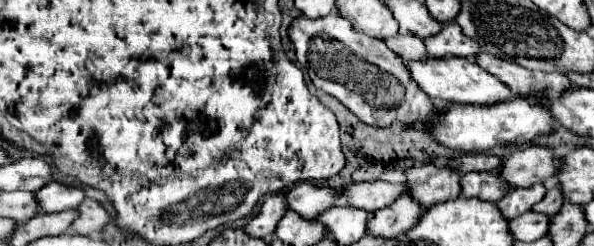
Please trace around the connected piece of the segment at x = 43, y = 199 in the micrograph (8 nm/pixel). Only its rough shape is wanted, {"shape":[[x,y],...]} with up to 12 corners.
{"shape":[[53,181],[37,191],[45,213],[77,209],[85,201],[81,187]]}

